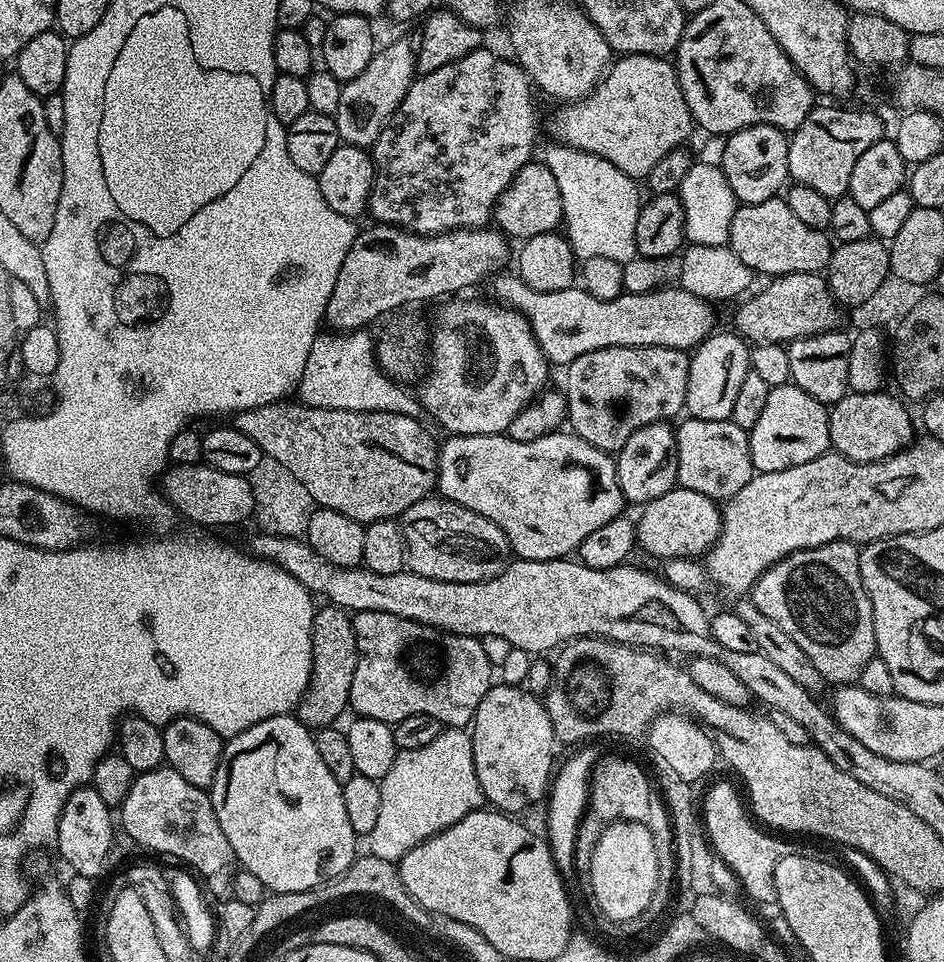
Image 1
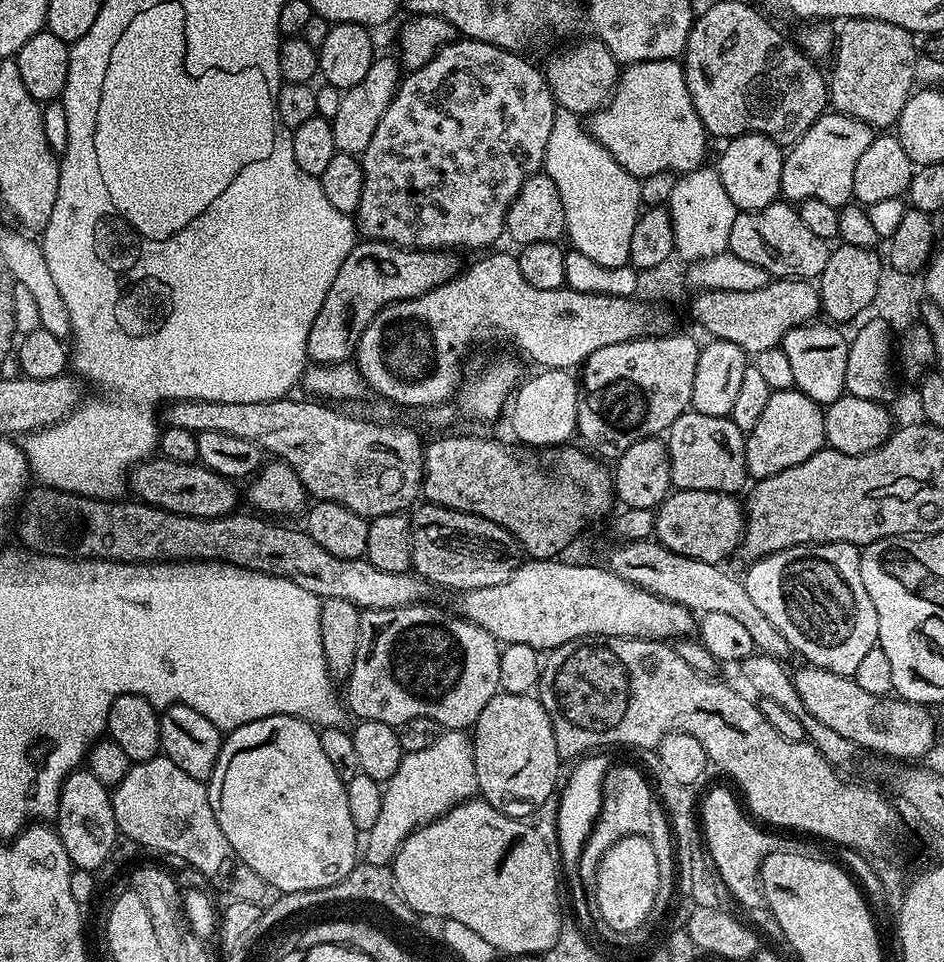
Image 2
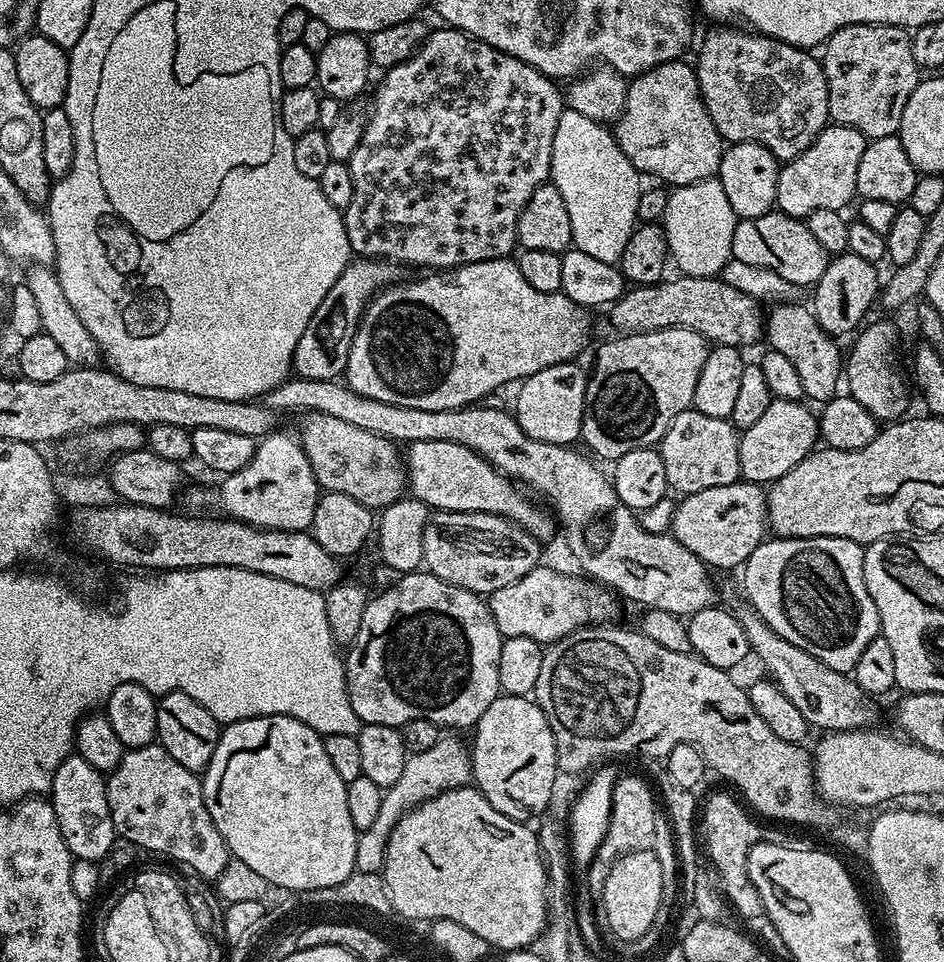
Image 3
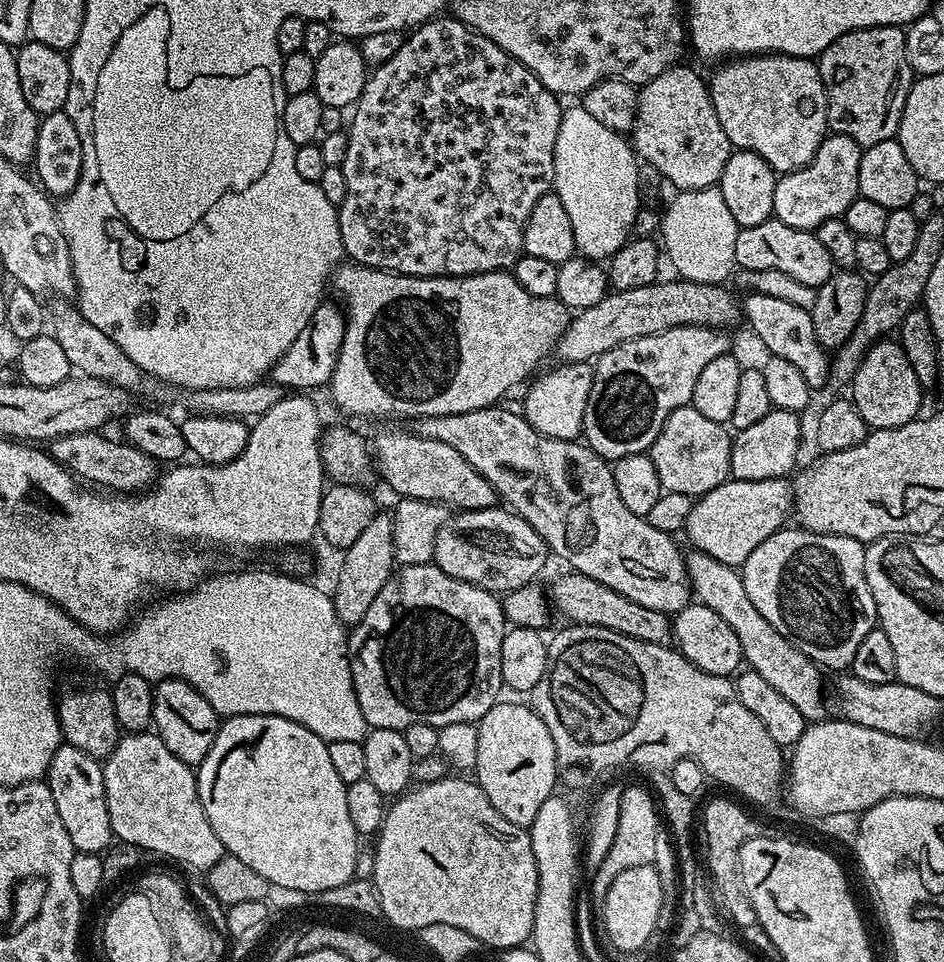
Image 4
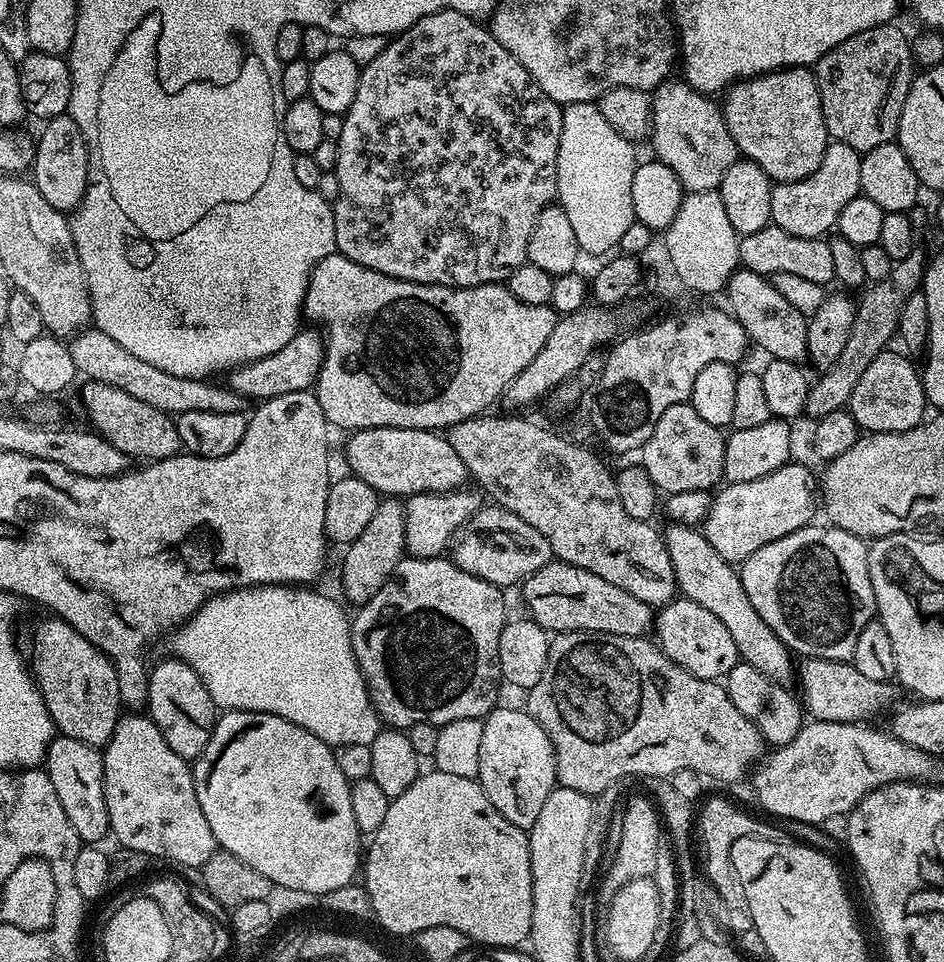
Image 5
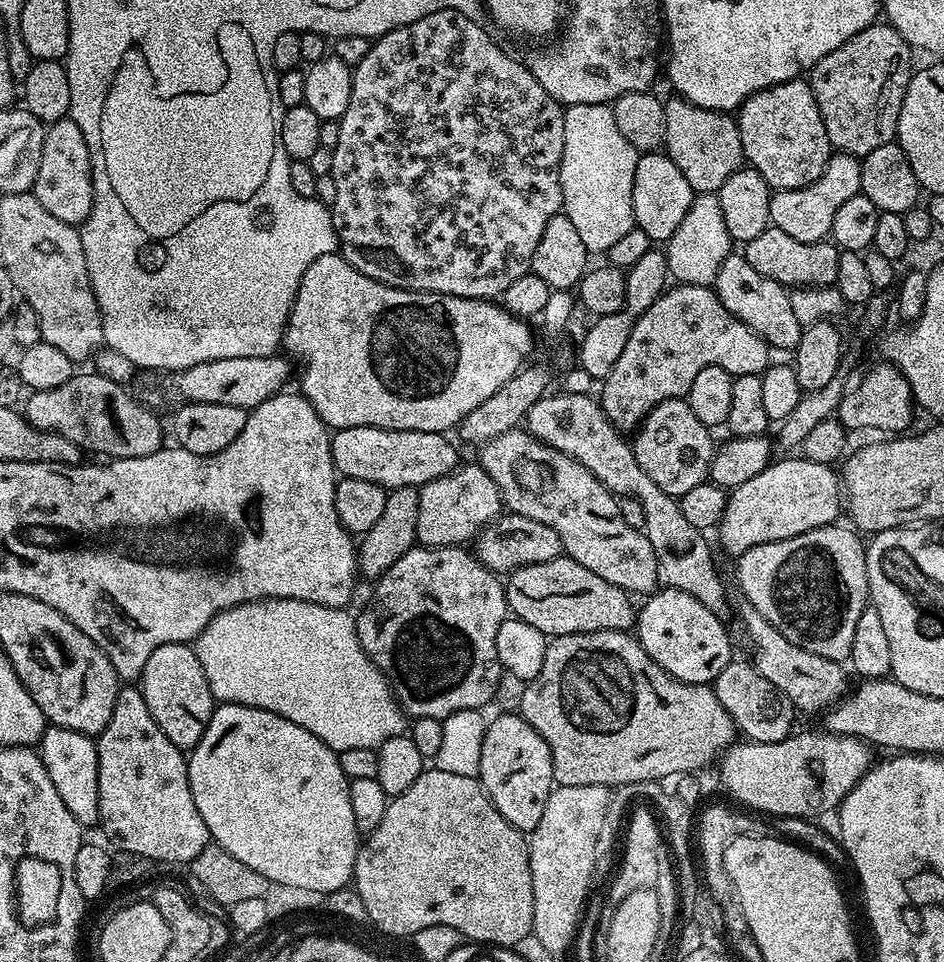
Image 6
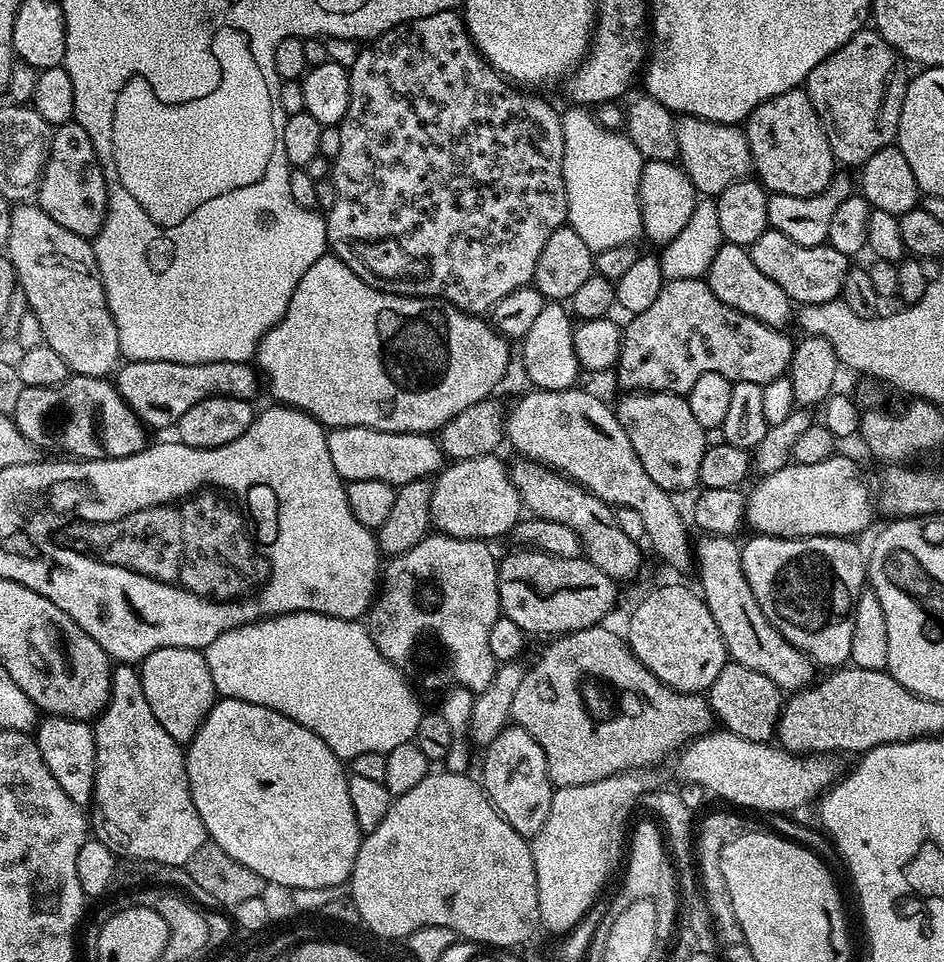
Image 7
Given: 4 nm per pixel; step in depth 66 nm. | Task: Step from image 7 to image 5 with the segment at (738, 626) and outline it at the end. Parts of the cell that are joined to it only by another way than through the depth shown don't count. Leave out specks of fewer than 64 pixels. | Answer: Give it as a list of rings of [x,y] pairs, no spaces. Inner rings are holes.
[[[805,657],[796,668],[798,692],[807,715],[826,722],[865,723],[890,703],[896,692],[889,681],[875,682],[864,677],[851,661]]]

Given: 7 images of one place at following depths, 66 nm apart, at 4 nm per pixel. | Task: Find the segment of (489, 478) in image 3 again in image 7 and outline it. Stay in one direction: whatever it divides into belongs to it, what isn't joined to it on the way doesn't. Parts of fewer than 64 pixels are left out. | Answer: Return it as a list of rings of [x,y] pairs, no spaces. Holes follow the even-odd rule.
[[[334,428],[328,432],[328,445],[330,446],[330,459],[334,462],[334,470],[338,470],[338,474],[346,482],[377,480],[399,486],[415,480],[435,477],[446,464],[446,457],[440,448],[439,439],[435,435],[422,432],[383,432],[373,428]]]

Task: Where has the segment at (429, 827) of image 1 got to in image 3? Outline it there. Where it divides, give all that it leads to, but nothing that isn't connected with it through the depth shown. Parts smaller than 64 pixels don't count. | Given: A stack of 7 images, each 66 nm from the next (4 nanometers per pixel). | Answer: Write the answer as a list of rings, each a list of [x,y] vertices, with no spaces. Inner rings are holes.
[[[441,738],[434,746],[430,746],[430,750],[422,750],[422,754],[409,756],[406,770],[402,770],[398,782],[386,789],[378,818],[370,825],[370,830],[357,835],[356,871],[380,872],[383,869],[384,851],[390,834],[410,809],[417,804],[425,804],[427,800],[433,800],[439,792],[445,792],[448,788],[467,788],[472,783],[472,758],[469,745],[465,741],[463,744],[460,740]]]

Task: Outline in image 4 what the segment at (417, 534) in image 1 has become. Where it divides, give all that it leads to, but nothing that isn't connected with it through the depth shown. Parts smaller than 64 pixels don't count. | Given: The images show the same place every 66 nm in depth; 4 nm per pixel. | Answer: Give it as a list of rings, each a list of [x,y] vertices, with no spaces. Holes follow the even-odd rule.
[[[504,506],[460,510],[449,515],[448,521],[434,538],[434,563],[450,578],[470,582],[487,592],[507,594],[533,583],[550,557],[545,540],[522,517]]]

